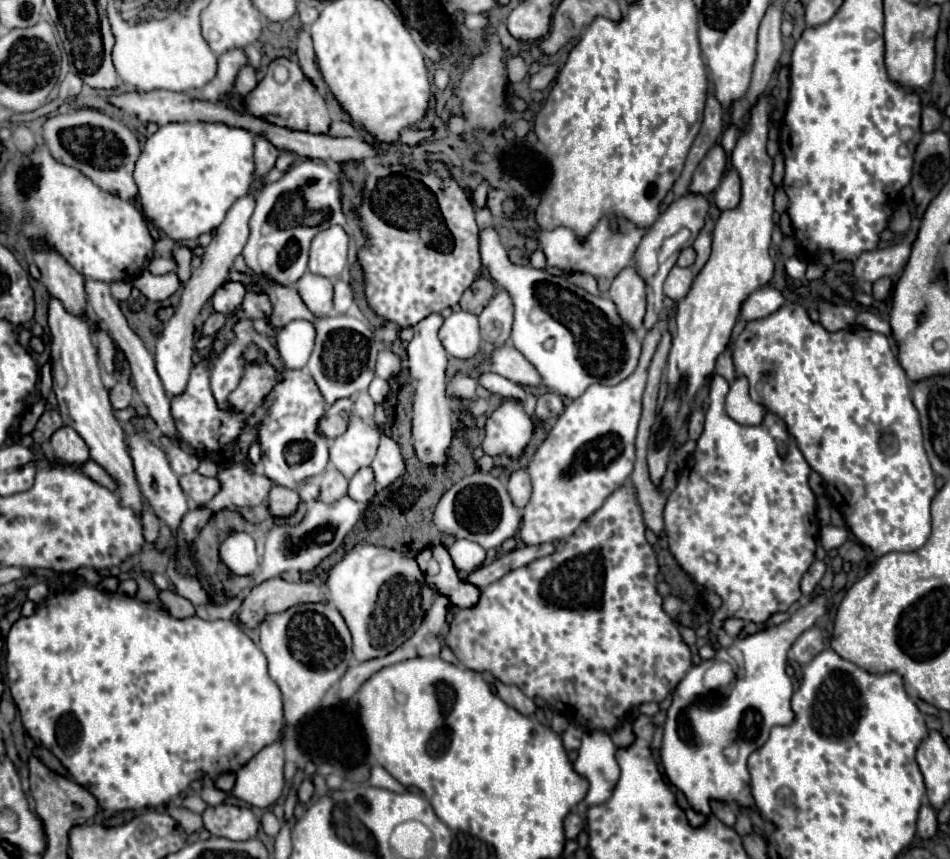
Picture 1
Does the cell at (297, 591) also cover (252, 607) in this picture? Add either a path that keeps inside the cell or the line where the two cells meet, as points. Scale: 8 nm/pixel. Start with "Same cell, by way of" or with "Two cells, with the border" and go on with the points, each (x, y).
Same cell, by way of (267, 594)

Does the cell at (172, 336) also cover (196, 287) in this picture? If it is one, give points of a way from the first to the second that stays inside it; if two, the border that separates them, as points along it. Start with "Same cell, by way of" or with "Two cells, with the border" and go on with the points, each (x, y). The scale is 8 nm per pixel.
Same cell, by way of (188, 315)

